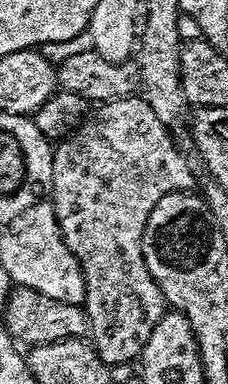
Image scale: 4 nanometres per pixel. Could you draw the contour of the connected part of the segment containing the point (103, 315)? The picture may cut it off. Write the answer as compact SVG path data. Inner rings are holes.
M133 94L123 96L117 100L106 100L99 105L96 113L89 115L71 134L63 137L55 145L52 154L52 187L50 189L50 207L56 217L56 223L60 225L60 230L64 234L64 241L68 249L76 256L80 268L84 271L84 315L88 317L88 332L94 341L94 347L98 358L103 364L113 365L135 361L143 353L146 342L150 342L150 334L154 326L162 319L166 311L166 301L160 293L160 287L154 282L150 270L146 270L146 262L142 258L142 234L146 230L146 222L150 218L150 210L166 194L171 192L187 192L192 185L192 168L188 165L186 157L180 153L178 145L172 141L169 129L150 110L150 106L144 101L143 95Z

